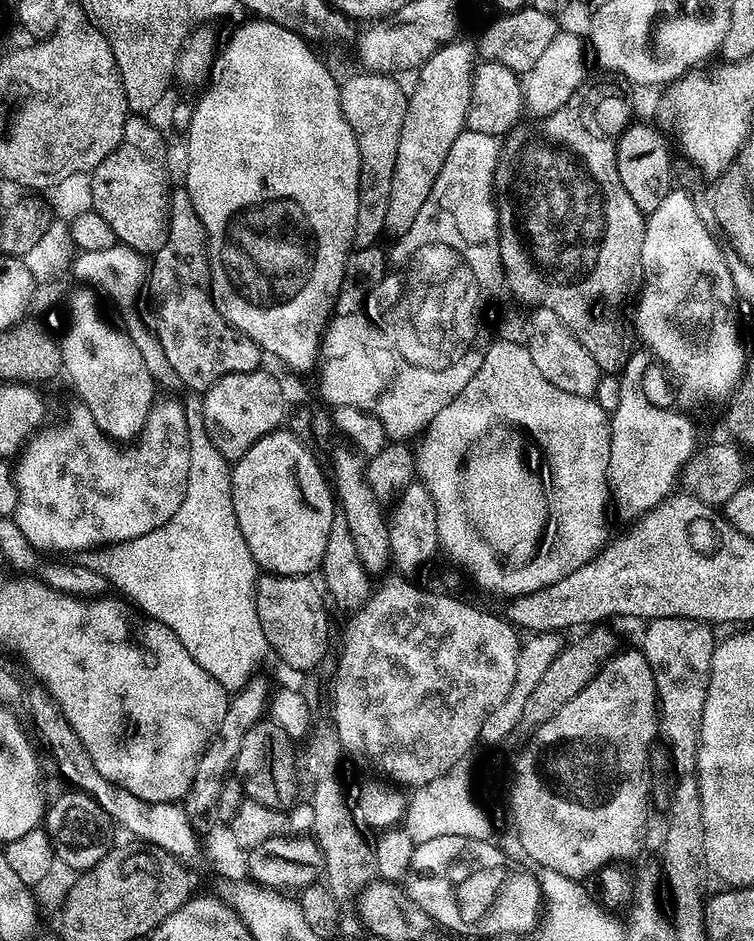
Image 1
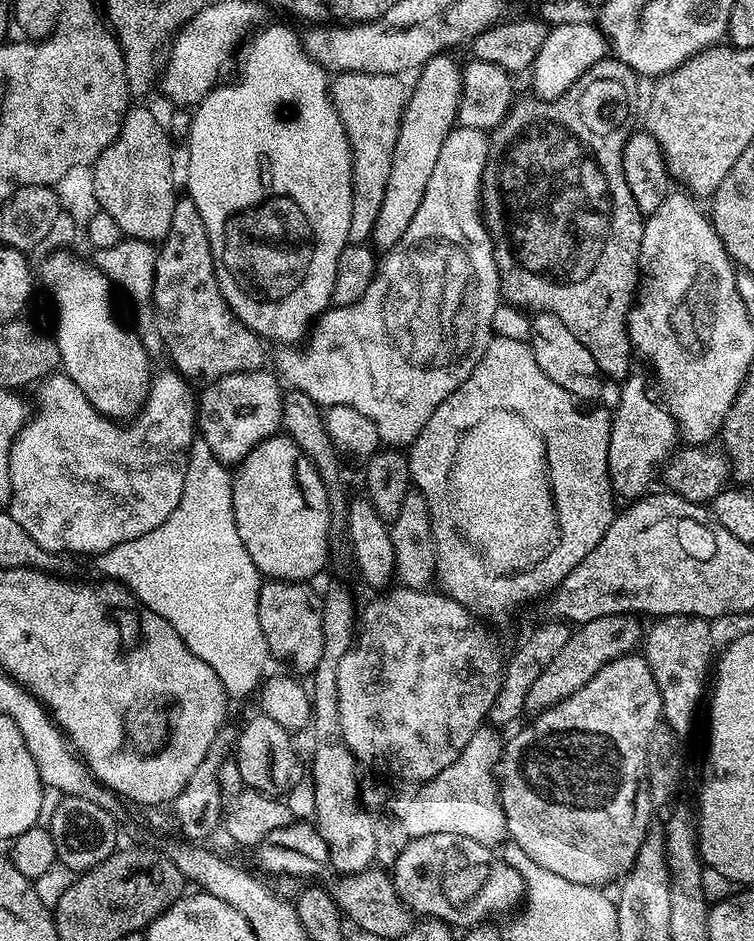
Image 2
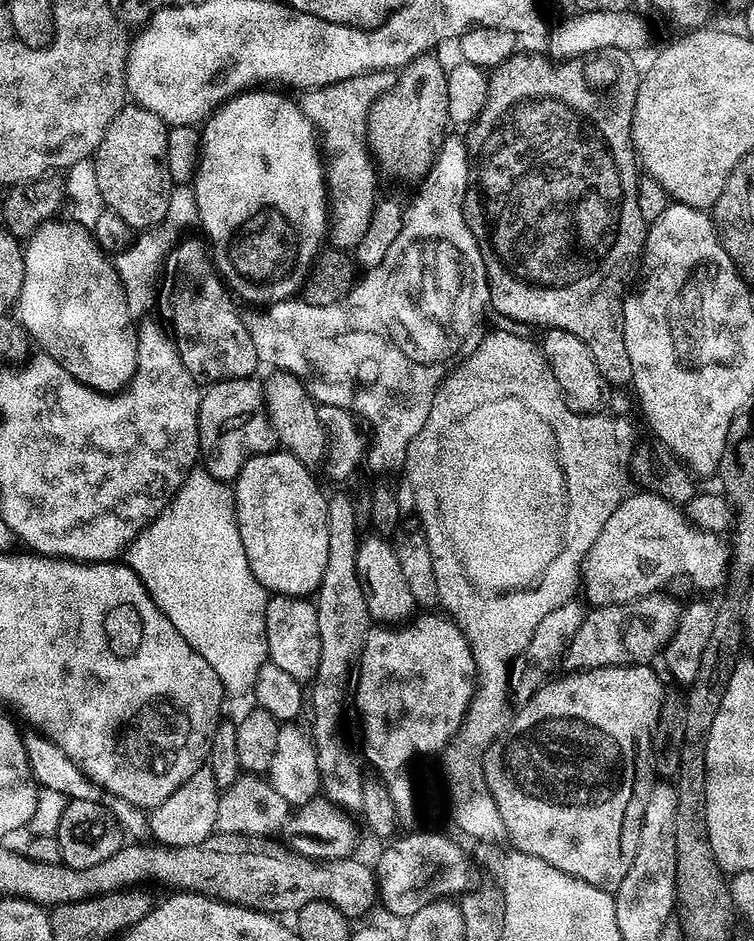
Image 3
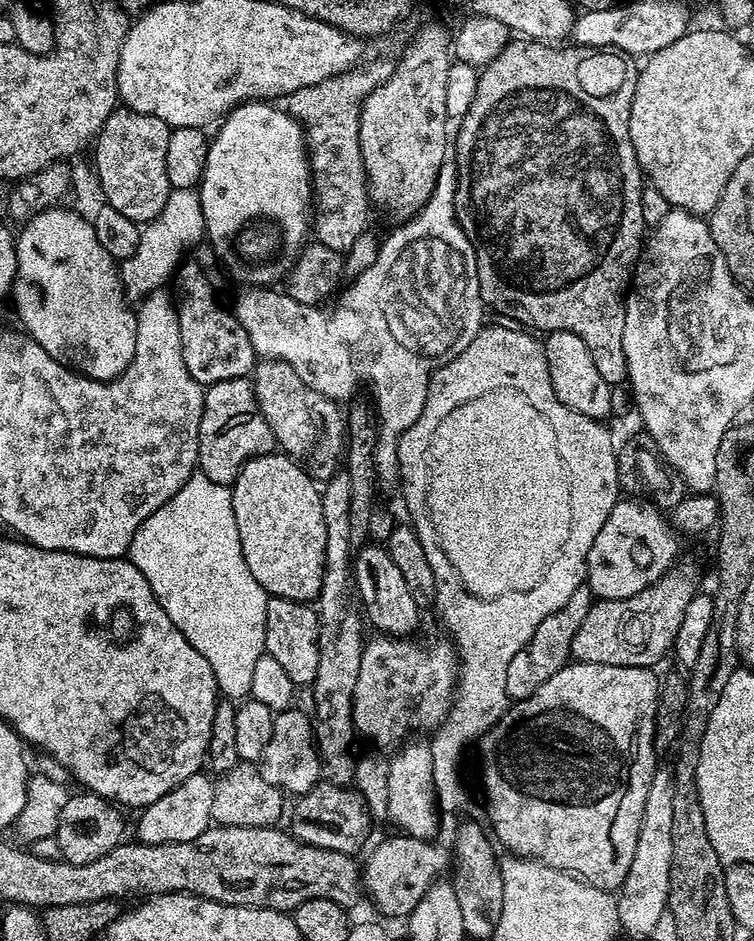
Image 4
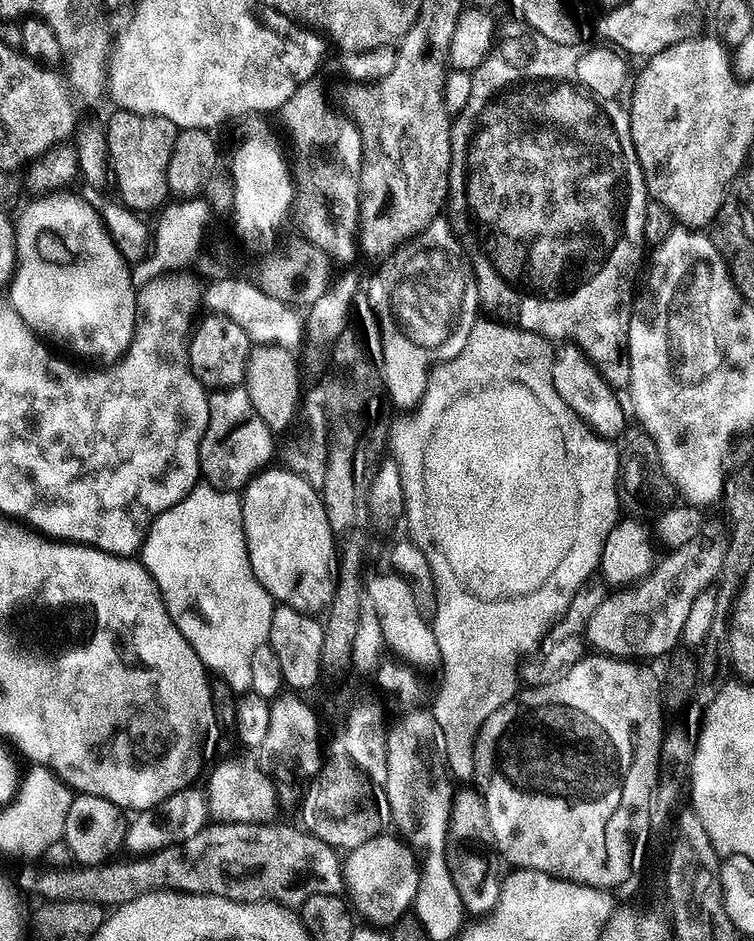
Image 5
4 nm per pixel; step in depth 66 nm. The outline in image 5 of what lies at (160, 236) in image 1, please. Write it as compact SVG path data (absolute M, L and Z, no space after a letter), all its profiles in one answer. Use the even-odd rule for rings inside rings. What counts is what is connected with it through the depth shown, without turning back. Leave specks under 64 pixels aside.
M123 110L113 113L106 123L108 163L114 184L116 180L116 188L120 191L119 199L125 208L131 208L137 214L148 214L151 208L159 209L169 199L166 170L170 166L178 129L165 116L147 116Z

